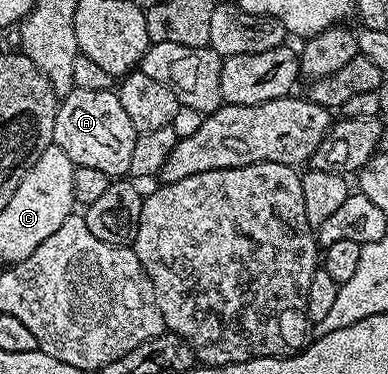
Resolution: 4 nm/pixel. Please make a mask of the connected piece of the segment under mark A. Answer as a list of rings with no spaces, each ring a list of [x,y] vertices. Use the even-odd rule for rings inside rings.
[[[74,88],[58,103],[53,142],[60,146],[63,154],[67,154],[67,158],[71,158],[73,165],[78,168],[91,166],[91,170],[103,170],[103,174],[111,178],[128,177],[131,153],[135,151],[138,135],[116,91]]]

